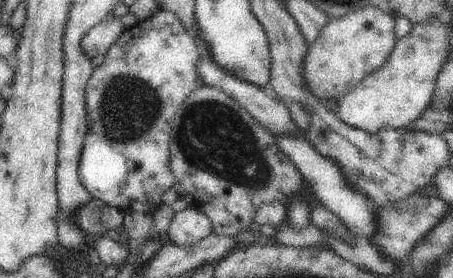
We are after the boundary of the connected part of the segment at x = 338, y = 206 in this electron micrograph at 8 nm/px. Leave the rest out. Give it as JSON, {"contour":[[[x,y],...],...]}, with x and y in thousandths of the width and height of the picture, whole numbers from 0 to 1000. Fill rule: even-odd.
{"contour":[[[667,475],[671,493],[605,493],[609,522],[645,586],[651,594],[651,608],[662,615],[662,629],[671,637],[671,651],[682,658],[693,701],[709,730],[715,730],[724,752],[733,752],[746,781],[755,781],[764,795],[768,817],[786,817],[781,838],[790,860],[812,860],[821,838],[826,838],[826,788],[821,788],[821,752],[808,745],[808,716],[804,701],[786,701],[786,694],[773,694],[764,680],[764,665],[755,658],[755,637],[751,637],[751,608],[742,601],[742,586],[728,586],[720,572],[711,572],[689,529],[684,500]]]}

